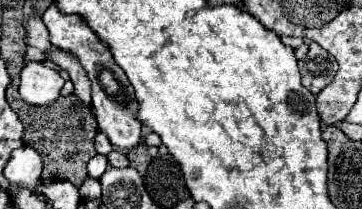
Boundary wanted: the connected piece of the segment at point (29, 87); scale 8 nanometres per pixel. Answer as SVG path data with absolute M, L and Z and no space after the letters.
M29 61L21 71L19 95L31 105L47 105L59 99L63 83L57 71L45 67L41 61Z

